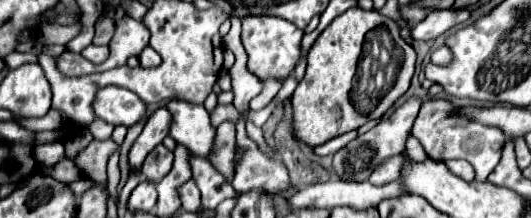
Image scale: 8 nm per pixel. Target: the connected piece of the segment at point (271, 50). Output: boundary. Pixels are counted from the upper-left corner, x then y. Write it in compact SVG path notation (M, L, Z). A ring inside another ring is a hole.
M247 16L241 22L243 22L241 42L249 56L247 60L249 72L255 74L261 82L269 78L285 82L293 74L297 62L301 60L301 38L305 32L295 28L295 24L275 16Z

